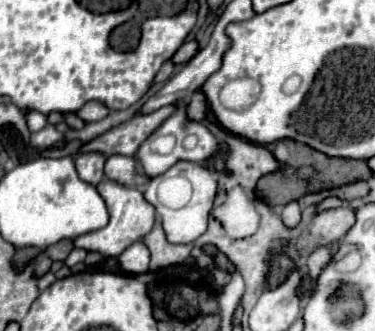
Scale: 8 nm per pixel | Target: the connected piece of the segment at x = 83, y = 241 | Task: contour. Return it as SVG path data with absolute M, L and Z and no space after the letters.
M100 182L98 184L98 190L100 190L104 202L106 202L106 208L108 208L108 214L110 214L110 222L108 222L108 226L100 228L96 232L88 232L88 234L78 236L74 240L74 246L76 248L84 248L88 252L100 252L106 258L114 258L120 252L124 252L130 244L134 244L136 240L144 238L152 230L156 212L144 200L142 192L138 192L136 188L126 188L126 186L116 184L116 182Z

